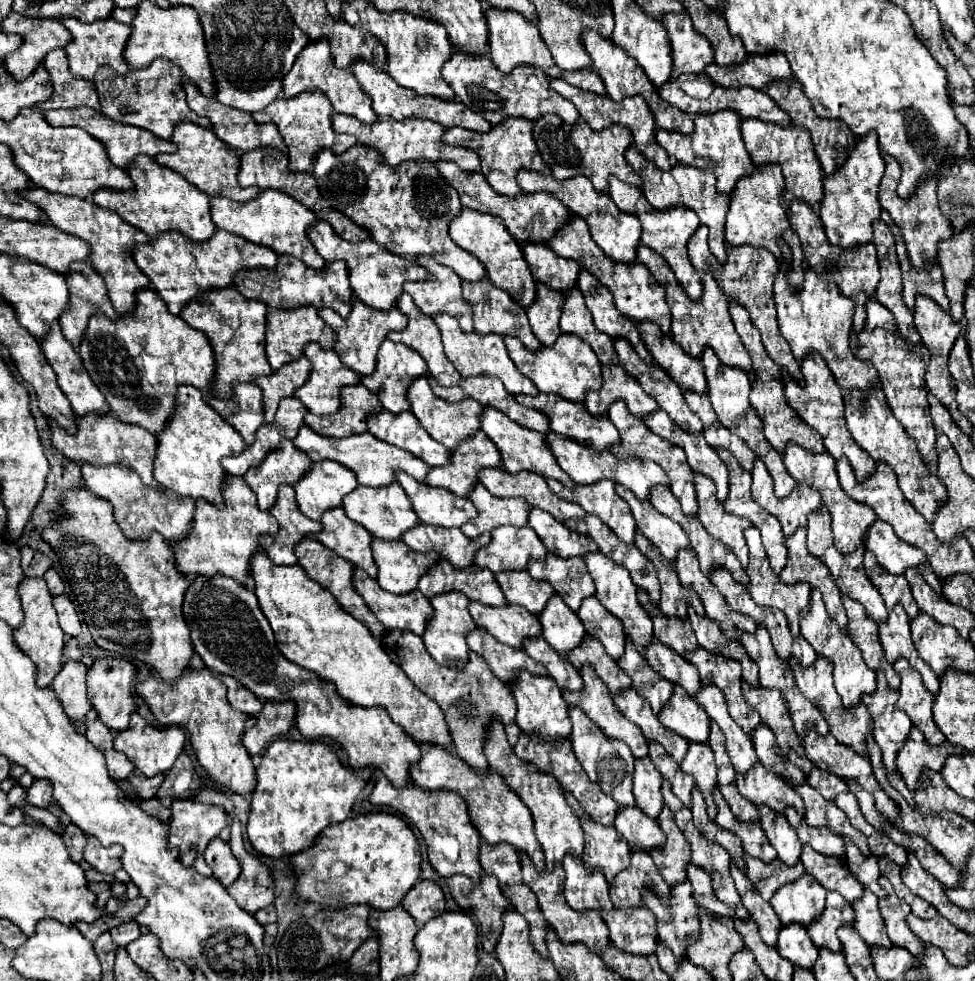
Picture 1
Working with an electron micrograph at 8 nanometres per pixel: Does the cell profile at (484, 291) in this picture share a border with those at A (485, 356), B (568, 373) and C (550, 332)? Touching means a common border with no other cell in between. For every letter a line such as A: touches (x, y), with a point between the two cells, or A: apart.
A: touches (488, 333)
B: touches (522, 343)
C: touches (531, 328)

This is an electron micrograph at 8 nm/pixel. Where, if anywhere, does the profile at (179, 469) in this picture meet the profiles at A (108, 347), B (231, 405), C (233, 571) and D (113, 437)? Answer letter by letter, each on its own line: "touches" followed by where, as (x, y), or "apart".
A: touches (175, 399)
B: touches (225, 421)
C: touches (221, 495)
D: touches (153, 463)

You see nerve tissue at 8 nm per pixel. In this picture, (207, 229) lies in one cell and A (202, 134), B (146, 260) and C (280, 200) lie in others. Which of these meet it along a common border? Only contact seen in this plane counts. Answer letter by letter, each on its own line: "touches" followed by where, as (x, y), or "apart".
A: touches (182, 176)
B: touches (184, 235)
C: touches (210, 214)

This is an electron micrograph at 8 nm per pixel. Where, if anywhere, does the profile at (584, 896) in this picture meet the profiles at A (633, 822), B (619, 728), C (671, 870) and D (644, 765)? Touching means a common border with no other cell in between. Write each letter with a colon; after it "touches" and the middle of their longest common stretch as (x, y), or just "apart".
A: apart
B: apart
C: apart
D: apart

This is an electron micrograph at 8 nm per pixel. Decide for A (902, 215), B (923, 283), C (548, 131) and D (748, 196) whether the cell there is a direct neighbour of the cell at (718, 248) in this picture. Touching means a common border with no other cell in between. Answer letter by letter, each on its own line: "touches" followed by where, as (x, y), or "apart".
A: apart
B: apart
C: touches (626, 159)
D: touches (725, 220)

